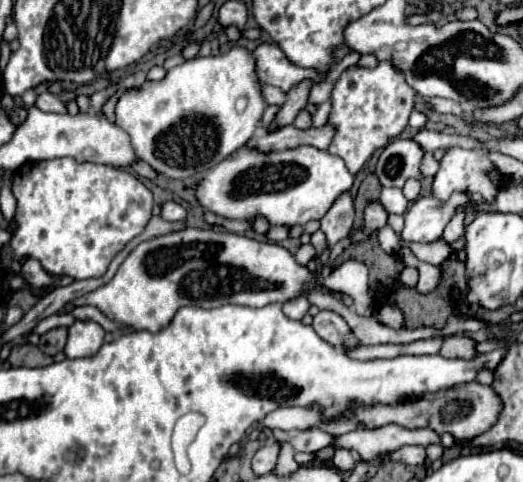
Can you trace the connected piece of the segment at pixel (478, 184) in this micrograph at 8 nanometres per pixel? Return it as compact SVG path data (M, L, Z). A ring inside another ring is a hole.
M448 149L440 161L440 169L434 177L432 193L446 201L454 191L480 193L486 203L492 203L496 197L498 185L490 181L488 171L492 161L484 149Z

